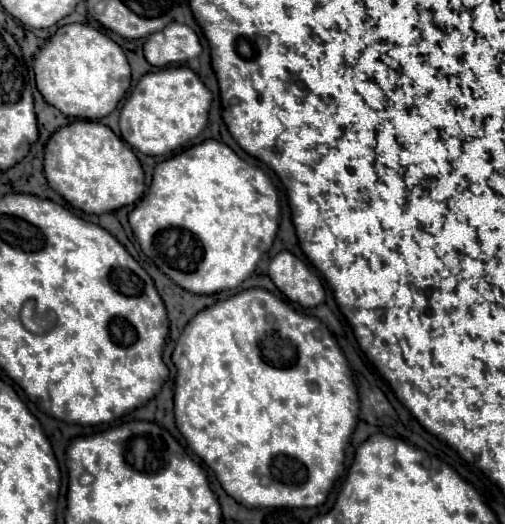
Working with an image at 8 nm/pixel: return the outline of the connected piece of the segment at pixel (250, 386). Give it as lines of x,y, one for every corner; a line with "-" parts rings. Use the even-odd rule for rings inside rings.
260,288
244,290
240,294
230,296
224,302
218,302
198,312
180,334
176,348
172,352
172,362
176,366
176,382
174,382
176,428
186,438
188,446
204,460
204,464
216,472
216,478
228,496
232,496
238,504
246,504
248,508
312,508
326,502
328,492
334,486
336,478
346,470
344,448
358,420
358,394
356,394
354,380
350,376
348,362
338,342
334,340
332,332
324,324
320,324
320,320
314,320
296,312
282,298
274,296
268,290
260,290

